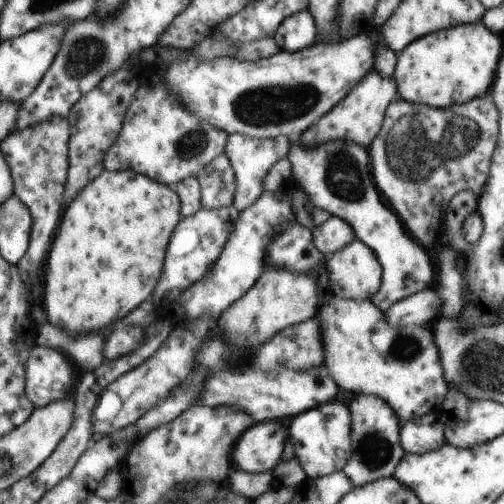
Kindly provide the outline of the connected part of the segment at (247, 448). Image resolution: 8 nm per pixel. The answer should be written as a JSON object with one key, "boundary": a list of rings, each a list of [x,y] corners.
{"boundary":[[[287,420],[259,422],[247,428],[231,452],[234,466],[245,473],[272,472],[281,462],[288,432]]]}

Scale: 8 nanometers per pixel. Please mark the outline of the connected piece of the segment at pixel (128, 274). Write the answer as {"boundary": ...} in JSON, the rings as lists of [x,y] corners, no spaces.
{"boundary":[[[102,172],[100,178],[88,184],[68,206],[52,242],[44,280],[48,322],[78,334],[102,330],[120,322],[128,312],[152,296],[162,274],[170,236],[182,218],[181,200],[174,188],[134,172]]]}

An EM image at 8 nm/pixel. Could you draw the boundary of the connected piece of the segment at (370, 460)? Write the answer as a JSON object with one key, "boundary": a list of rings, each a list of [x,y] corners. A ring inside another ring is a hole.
{"boundary":[[[358,396],[352,404],[348,404],[351,419],[351,455],[343,468],[344,474],[354,487],[392,477],[395,468],[405,455],[401,445],[401,422],[392,407],[381,398],[375,396]]]}

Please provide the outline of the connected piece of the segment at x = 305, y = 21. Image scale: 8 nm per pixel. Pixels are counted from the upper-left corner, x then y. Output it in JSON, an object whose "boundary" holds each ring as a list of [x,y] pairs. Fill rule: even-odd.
{"boundary":[[[306,9],[287,16],[276,29],[273,37],[282,51],[296,52],[312,46],[318,38],[312,13]]]}

